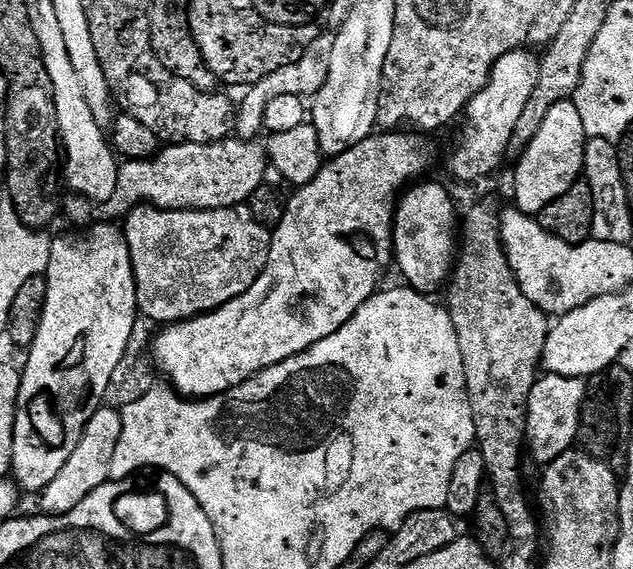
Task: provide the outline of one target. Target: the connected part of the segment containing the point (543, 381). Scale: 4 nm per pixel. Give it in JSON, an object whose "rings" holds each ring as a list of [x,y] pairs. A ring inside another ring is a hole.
{"rings":[[[540,375],[535,381],[527,403],[527,439],[529,456],[540,466],[546,466],[555,461],[561,454],[572,451],[573,445],[579,439],[579,419],[583,406],[589,399],[588,381],[578,380],[568,376]]]}

